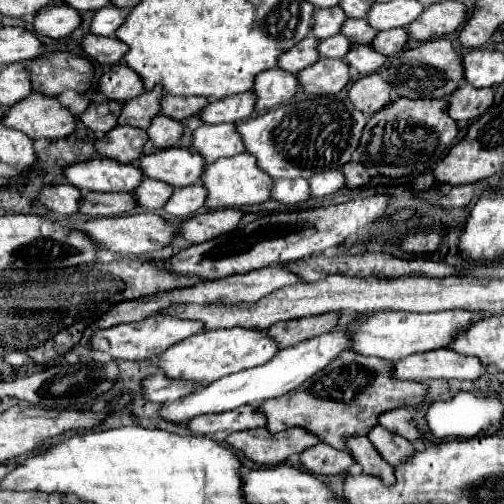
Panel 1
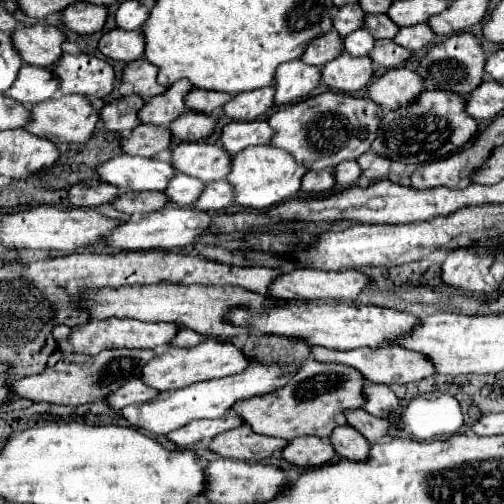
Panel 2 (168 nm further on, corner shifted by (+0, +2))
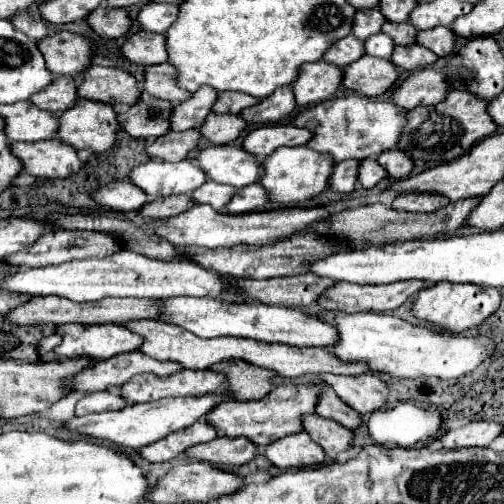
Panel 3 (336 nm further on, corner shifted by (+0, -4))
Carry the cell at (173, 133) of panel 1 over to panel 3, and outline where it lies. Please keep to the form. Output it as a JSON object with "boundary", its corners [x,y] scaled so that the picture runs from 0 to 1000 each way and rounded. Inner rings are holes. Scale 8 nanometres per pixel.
{"boundary":[[[419,226],[399,250],[399,266],[423,286],[450,286],[474,274],[474,266],[490,254],[482,230],[466,226]]]}

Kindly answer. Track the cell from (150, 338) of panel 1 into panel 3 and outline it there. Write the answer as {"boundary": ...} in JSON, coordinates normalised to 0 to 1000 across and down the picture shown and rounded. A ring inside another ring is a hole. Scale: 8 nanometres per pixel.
{"boundary":[[[121,643],[109,659],[125,667],[125,683],[113,690],[121,710],[177,706],[185,714],[212,714],[216,706],[264,698],[280,687],[280,667],[236,643]]]}

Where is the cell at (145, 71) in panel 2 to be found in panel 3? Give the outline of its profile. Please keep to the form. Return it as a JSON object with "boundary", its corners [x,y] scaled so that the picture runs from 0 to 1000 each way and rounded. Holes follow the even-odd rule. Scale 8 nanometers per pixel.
{"boundary":[[[335,123],[292,135],[284,179],[296,190],[335,198],[343,206],[355,206],[379,190],[379,183],[351,175],[351,135],[343,135],[343,127],[335,127]]]}

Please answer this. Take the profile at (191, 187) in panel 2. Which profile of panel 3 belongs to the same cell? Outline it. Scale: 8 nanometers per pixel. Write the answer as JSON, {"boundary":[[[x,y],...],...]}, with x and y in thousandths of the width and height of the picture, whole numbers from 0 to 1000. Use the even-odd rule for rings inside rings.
{"boundary":[[[415,357],[399,373],[391,373],[379,389],[391,405],[419,405],[423,413],[442,417],[466,381],[470,381],[470,373],[462,373],[462,369],[446,369],[446,365],[431,365],[431,361]]]}

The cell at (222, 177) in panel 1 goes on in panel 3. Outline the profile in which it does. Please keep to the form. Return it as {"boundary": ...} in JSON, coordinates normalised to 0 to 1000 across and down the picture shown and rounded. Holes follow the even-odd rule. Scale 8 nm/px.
{"boundary":[[[581,290],[581,294],[554,294],[542,310],[526,313],[526,345],[518,365],[534,381],[534,397],[546,405],[593,405],[629,393],[637,381],[653,377],[653,349],[661,345],[665,317],[645,302],[617,298],[613,290]]]}

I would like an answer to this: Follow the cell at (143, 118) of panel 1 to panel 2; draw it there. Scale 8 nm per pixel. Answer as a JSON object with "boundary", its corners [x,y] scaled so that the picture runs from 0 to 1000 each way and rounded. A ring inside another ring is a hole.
{"boundary":[[[359,159],[359,163],[347,163],[343,171],[335,171],[327,187],[292,194],[288,210],[280,214],[276,242],[312,246],[312,250],[331,250],[335,242],[343,242],[355,226],[367,222],[363,190],[375,183],[375,175],[379,175],[375,159]]]}

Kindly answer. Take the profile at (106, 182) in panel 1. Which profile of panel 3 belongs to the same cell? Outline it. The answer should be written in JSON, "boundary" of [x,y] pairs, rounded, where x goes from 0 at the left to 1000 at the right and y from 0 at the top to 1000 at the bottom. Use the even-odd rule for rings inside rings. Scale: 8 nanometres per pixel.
{"boundary":[[[300,317],[260,337],[256,357],[268,369],[296,381],[296,393],[339,389],[339,385],[379,385],[403,369],[415,353],[403,333],[379,317],[363,321],[319,321]]]}

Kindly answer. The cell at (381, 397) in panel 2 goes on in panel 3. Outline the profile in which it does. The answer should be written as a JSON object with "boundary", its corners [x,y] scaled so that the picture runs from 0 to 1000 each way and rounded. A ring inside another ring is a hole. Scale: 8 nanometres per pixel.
{"boundary":[[[645,742],[637,750],[665,774],[665,782],[685,802],[692,802],[712,821],[736,821],[740,813],[760,810],[772,786],[768,762],[744,742],[720,742],[720,746]]]}

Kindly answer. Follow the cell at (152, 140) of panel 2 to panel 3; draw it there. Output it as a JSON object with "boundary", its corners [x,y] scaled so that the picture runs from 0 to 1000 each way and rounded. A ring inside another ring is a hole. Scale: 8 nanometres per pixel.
{"boundary":[[[395,258],[335,262],[312,274],[304,286],[296,286],[292,302],[300,313],[315,313],[327,321],[359,321],[371,317],[383,298],[391,298],[395,274],[399,274]]]}

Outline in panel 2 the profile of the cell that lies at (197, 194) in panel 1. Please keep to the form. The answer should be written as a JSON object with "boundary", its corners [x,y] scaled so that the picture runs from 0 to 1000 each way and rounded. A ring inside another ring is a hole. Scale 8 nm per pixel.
{"boundary":[[[431,357],[431,361],[407,365],[407,377],[403,377],[399,393],[391,393],[383,413],[399,417],[399,421],[431,421],[431,417],[450,413],[458,405],[458,397],[462,397],[462,377],[458,377],[454,361]]]}

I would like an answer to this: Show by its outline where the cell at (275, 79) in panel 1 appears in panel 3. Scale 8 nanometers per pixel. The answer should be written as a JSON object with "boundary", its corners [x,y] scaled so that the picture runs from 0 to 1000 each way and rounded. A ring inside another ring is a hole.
{"boundary":[[[617,123],[593,135],[593,155],[581,167],[581,183],[593,214],[609,214],[633,202],[653,198],[673,175],[681,159],[681,135],[661,131],[653,123]]]}

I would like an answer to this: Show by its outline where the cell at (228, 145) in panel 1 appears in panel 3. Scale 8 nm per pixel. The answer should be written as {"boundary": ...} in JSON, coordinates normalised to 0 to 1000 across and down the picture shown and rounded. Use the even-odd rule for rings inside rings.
{"boundary":[[[530,246],[498,258],[482,282],[482,294],[522,317],[558,290],[597,290],[617,274],[621,262],[609,254],[589,254],[581,246]]]}

